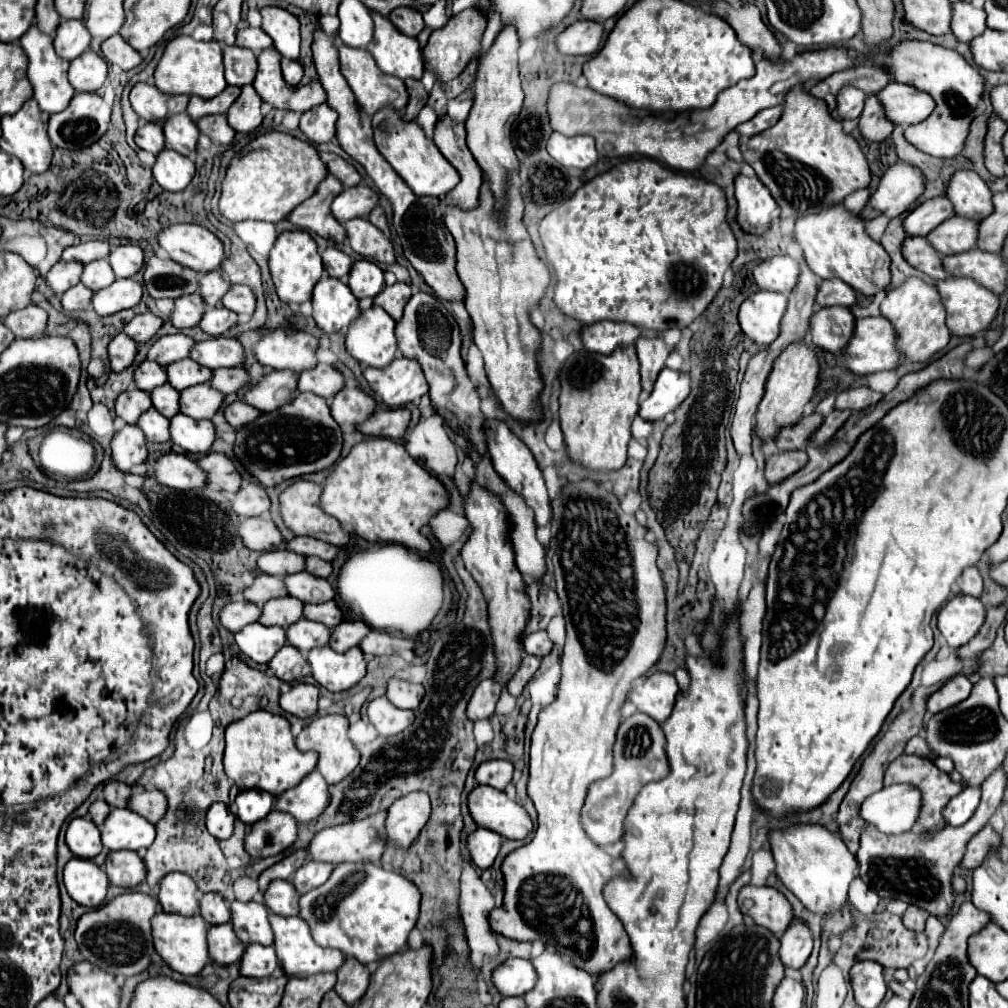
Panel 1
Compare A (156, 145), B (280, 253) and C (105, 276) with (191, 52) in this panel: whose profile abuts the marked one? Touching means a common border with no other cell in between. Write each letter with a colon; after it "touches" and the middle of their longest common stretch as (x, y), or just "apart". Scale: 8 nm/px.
A: apart
B: apart
C: apart

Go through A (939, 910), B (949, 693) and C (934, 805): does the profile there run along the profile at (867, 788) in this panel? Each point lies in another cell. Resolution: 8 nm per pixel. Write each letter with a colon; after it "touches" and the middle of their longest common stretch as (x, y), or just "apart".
A: touches (861, 832)
B: touches (932, 694)
C: touches (888, 766)

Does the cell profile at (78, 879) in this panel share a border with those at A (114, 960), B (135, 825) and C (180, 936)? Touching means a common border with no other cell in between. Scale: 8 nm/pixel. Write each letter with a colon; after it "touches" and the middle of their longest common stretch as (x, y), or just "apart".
A: touches (96, 908)
B: apart
C: apart

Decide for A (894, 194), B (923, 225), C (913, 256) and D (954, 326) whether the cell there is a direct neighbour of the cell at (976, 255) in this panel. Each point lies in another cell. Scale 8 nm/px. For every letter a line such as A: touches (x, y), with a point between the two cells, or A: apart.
A: apart
B: apart
C: touches (944, 268)
D: touches (976, 282)

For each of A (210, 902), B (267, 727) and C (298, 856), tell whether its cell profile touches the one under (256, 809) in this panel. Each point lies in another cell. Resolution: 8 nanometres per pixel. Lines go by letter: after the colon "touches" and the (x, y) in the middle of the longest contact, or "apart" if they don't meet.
A: apart
B: touches (259, 788)
C: apart

